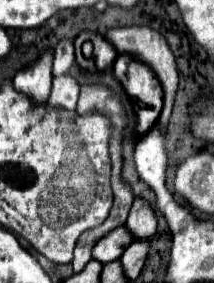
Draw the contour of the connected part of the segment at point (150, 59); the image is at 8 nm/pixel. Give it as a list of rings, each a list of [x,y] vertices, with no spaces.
[[[118,27],[118,29],[110,29],[106,35],[106,41],[112,43],[116,47],[116,53],[120,55],[130,55],[130,57],[136,57],[136,61],[148,65],[156,79],[160,81],[160,87],[164,91],[164,109],[160,113],[160,131],[166,129],[168,125],[168,117],[170,117],[170,111],[172,111],[172,103],[174,103],[174,95],[176,95],[176,89],[178,89],[178,69],[176,69],[176,63],[174,63],[174,55],[166,43],[166,39],[162,35],[158,35],[156,31],[152,31],[150,27]]]

